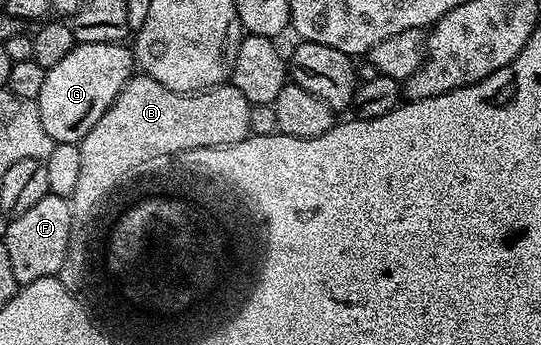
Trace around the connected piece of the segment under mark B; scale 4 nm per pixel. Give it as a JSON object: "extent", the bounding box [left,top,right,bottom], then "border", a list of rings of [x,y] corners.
{"extent":[70,80,252,210],"border":[[[138,80],[128,81],[120,97],[93,123],[89,135],[78,141],[81,168],[77,174],[77,187],[70,195],[72,210],[91,209],[107,186],[119,174],[136,162],[190,146],[192,149],[220,149],[236,145],[252,136],[249,115],[251,107],[245,95],[230,83],[216,85],[201,93],[174,93],[161,83],[148,80],[147,89],[139,89]]]}

